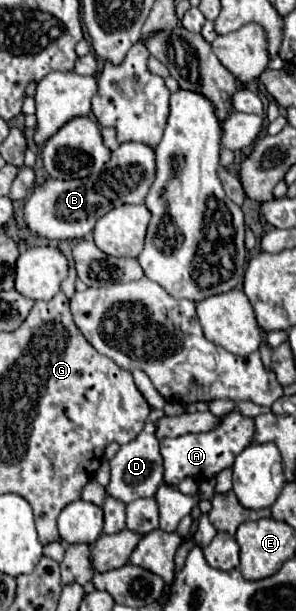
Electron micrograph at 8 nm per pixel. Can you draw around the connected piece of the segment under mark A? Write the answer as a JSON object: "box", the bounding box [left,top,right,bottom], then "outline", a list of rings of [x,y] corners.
{"box":[161,410,255,486],"outline":[[[233,410],[233,412],[225,414],[221,424],[217,424],[209,432],[183,434],[177,438],[161,440],[161,454],[165,460],[165,482],[171,486],[177,486],[183,478],[195,478],[197,482],[203,482],[207,478],[217,476],[223,468],[233,466],[235,456],[251,444],[253,434],[255,434],[253,418],[245,418]]]}

